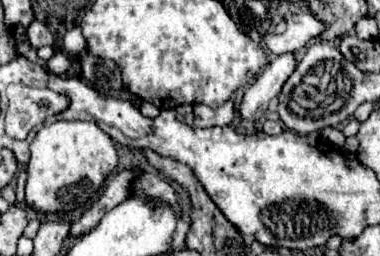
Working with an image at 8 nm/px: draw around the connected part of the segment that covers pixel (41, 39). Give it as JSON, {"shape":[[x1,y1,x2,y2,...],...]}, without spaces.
{"shape":[[33,20,27,28,27,38,29,38,29,44,33,48,41,48,41,46,51,46,53,44,53,34,51,30,47,28,45,22,39,22,39,20]]}

